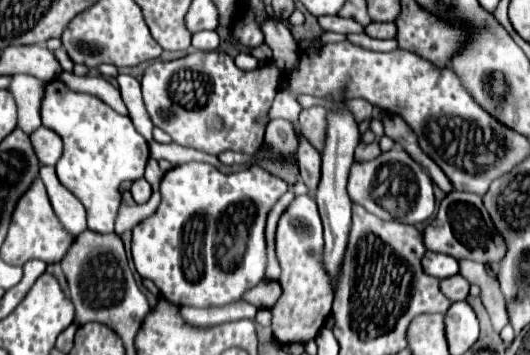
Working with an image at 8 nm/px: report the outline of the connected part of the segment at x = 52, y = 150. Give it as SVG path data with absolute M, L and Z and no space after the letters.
M45 126L37 128L31 134L31 146L35 148L35 154L39 156L39 162L45 166L55 166L57 160L61 158L61 152L63 152L61 138Z

